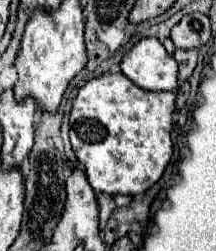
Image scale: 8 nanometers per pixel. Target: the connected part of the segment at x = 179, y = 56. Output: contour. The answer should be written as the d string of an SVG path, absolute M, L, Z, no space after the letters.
M176 49L174 59L176 59L176 63L178 63L178 85L186 83L188 77L192 75L192 71L194 71L194 67L196 67L196 55L198 55L198 51L194 51L194 49L190 49L190 51Z

